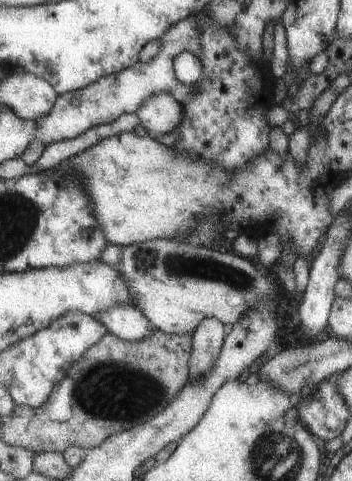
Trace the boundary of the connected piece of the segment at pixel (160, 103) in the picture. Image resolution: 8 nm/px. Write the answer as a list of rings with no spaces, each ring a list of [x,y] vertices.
[[[154,94],[148,101],[142,105],[142,108],[136,112],[141,124],[146,128],[152,138],[166,137],[170,139],[177,126],[182,122],[183,105],[181,105],[171,94]]]

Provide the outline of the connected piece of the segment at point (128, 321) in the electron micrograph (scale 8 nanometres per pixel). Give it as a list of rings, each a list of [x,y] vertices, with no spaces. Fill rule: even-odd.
[[[133,305],[112,306],[110,310],[96,314],[95,317],[105,323],[110,333],[122,340],[142,340],[148,338],[155,329],[150,320],[142,314],[142,310]]]

